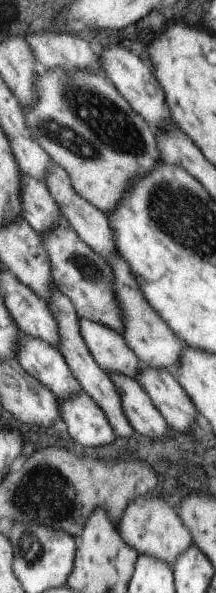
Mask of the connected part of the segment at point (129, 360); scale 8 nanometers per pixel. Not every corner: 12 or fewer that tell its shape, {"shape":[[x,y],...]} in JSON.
{"shape":[[81,320],[83,338],[107,371],[137,378],[143,364],[125,337]]}

